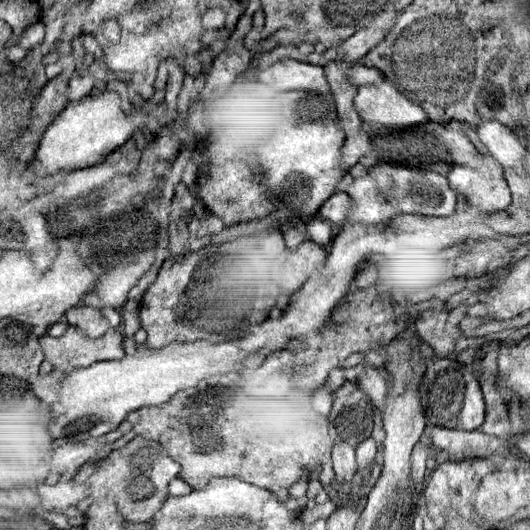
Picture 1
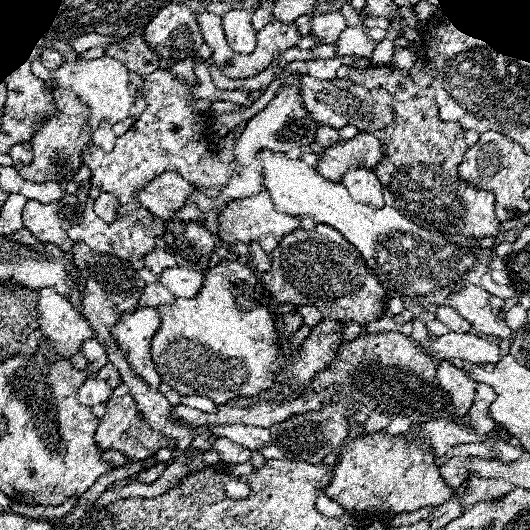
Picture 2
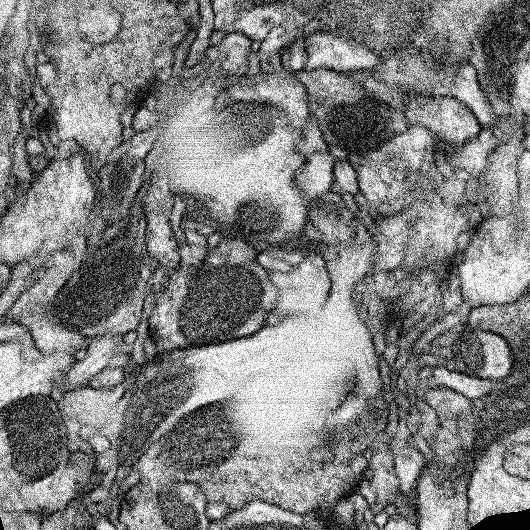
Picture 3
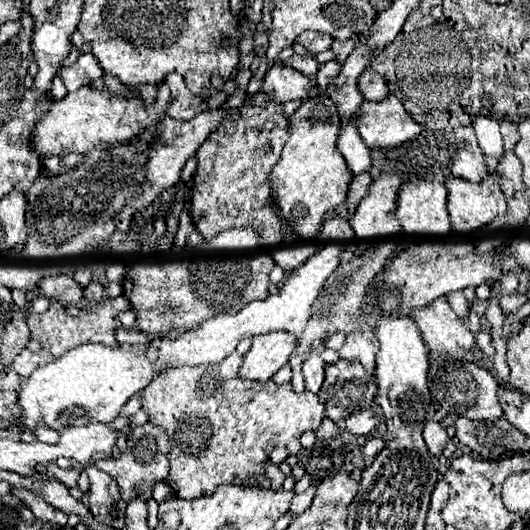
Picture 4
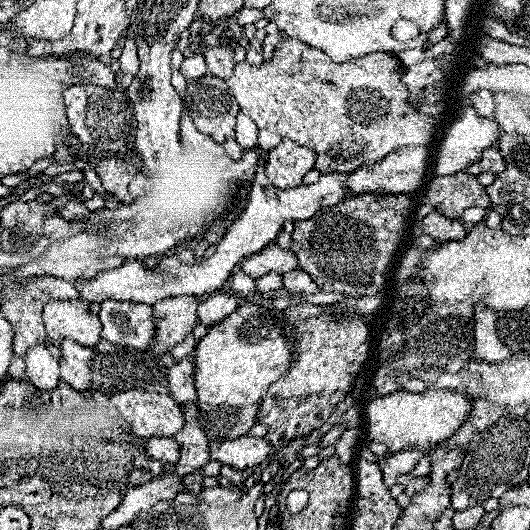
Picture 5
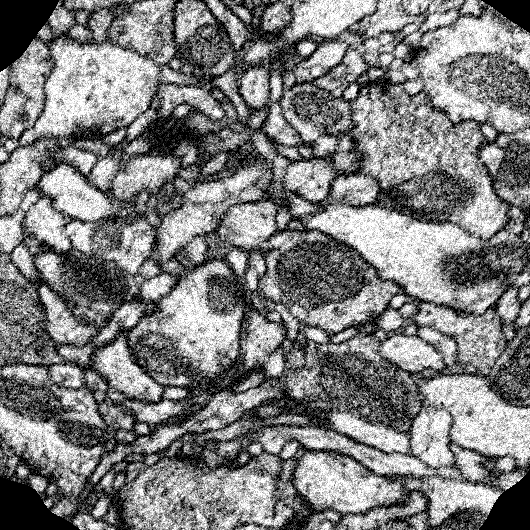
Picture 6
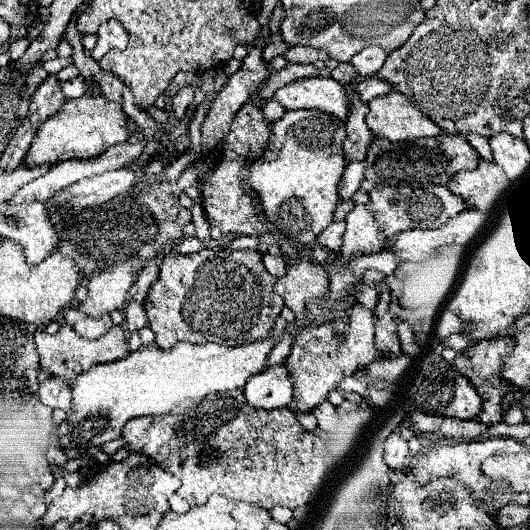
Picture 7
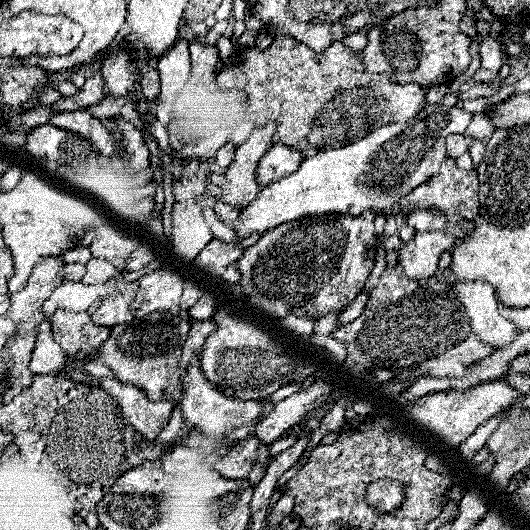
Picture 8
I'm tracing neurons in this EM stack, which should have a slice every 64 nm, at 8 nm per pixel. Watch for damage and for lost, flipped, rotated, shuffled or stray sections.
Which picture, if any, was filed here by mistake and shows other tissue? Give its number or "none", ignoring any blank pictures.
none

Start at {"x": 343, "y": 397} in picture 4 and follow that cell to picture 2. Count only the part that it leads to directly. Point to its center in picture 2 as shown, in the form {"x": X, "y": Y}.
{"x": 333, "y": 102}

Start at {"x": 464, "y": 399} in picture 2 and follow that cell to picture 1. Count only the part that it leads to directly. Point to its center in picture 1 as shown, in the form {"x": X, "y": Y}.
{"x": 23, "y": 231}

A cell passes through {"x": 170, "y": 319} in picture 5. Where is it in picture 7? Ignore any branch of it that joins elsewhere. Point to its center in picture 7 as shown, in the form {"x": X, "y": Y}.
{"x": 363, "y": 237}

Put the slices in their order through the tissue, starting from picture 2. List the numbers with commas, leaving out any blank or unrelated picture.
2, 3, 8, 6, 7, 1, 5, 4

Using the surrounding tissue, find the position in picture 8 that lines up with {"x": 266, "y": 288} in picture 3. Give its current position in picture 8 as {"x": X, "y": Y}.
{"x": 248, "y": 269}

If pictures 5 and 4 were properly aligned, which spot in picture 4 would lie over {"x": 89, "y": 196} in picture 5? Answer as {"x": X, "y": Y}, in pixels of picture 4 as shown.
{"x": 469, "y": 303}

